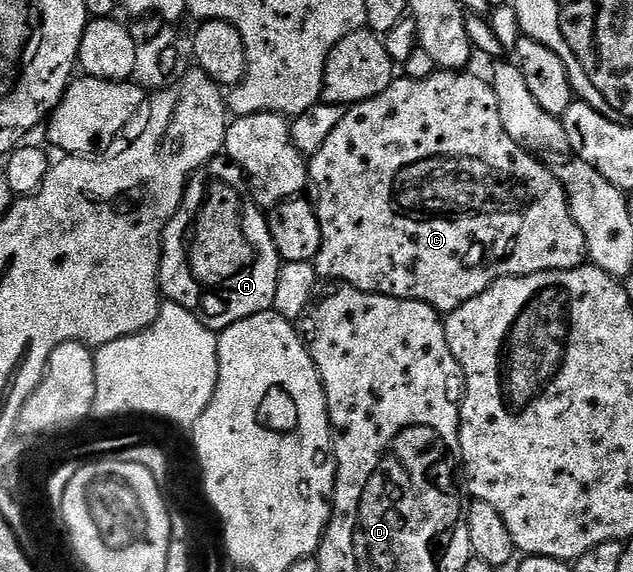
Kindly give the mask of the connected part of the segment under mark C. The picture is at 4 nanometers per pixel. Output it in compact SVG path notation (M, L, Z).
M438 70L430 78L422 78L421 80L393 79L392 85L386 90L382 90L382 94L378 94L374 99L364 100L360 104L351 105L348 113L342 118L342 122L334 128L329 137L326 138L325 144L311 157L308 165L308 183L310 185L310 193L312 192L313 196L311 196L311 199L314 201L316 217L322 230L322 246L314 261L317 277L323 278L328 282L353 284L356 288L361 288L363 292L376 292L379 296L393 296L399 300L417 300L423 304L428 304L441 314L447 314L453 312L458 306L462 306L470 298L480 296L495 280L501 280L507 276L529 276L539 272L561 272L562 270L581 267L585 263L588 254L586 238L582 234L582 230L578 230L578 222L574 222L572 211L568 205L568 196L560 185L560 180L557 178L555 171L551 167L548 169L546 165L539 164L536 161L539 159L533 153L529 152L528 149L521 146L518 142L514 142L514 138L510 138L510 134L506 134L506 126L502 126L502 114L498 114L498 98L494 94L491 83L485 77L483 80L482 77L471 76L470 73L471 71L468 70L459 72Z

